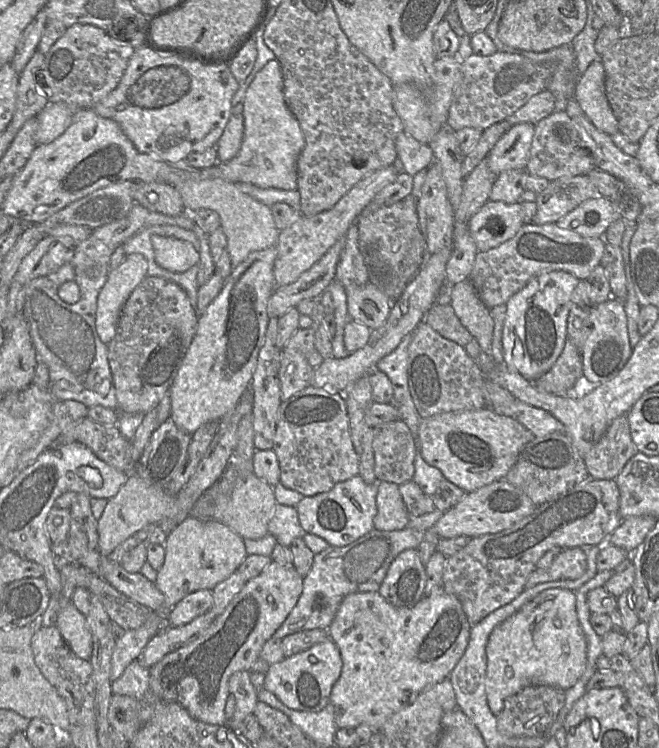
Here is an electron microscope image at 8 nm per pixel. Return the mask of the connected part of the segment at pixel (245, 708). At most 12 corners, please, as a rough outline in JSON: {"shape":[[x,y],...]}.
{"shape":[[237,671],[229,679],[236,706],[228,727],[237,730],[253,713],[258,691],[250,671]]}

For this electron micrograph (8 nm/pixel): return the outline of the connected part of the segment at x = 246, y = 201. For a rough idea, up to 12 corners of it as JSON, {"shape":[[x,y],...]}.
{"shape":[[221,178],[175,188],[185,211],[219,215],[232,270],[275,246],[270,207]]}

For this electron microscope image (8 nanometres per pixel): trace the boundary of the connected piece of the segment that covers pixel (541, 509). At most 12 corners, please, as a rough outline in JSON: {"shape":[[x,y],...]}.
{"shape":[[588,479],[446,558],[472,627],[550,549],[606,543],[615,480]]}

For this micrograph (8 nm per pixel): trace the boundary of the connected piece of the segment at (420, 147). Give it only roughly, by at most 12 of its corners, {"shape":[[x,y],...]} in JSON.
{"shape":[[404,131],[395,147],[401,170],[410,176],[434,161],[429,145]]}

